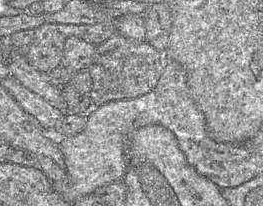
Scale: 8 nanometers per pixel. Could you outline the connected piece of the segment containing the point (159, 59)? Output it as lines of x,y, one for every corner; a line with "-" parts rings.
119,33
114,34
106,42
96,48
94,62
89,68
93,79
90,94
94,107
113,100
133,99
150,92
157,85
165,66
165,55
151,46
147,41
137,42

